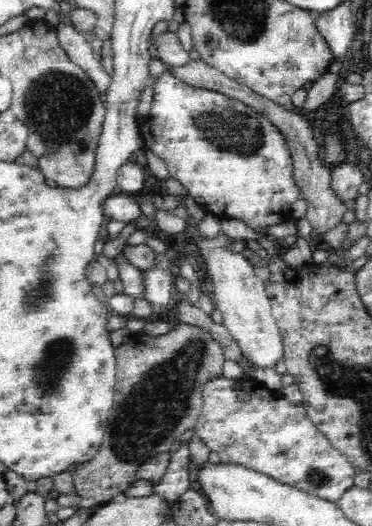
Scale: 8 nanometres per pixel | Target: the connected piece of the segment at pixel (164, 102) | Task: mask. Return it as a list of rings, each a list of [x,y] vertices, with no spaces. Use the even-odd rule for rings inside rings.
[[[171,72],[155,80],[153,92],[153,106],[139,126],[144,147],[164,160],[169,176],[179,180],[200,207],[220,218],[242,220],[264,236],[268,236],[263,232],[268,226],[291,219],[291,206],[301,198],[300,188],[293,178],[292,156],[283,133],[266,116],[215,89],[191,86]]]

